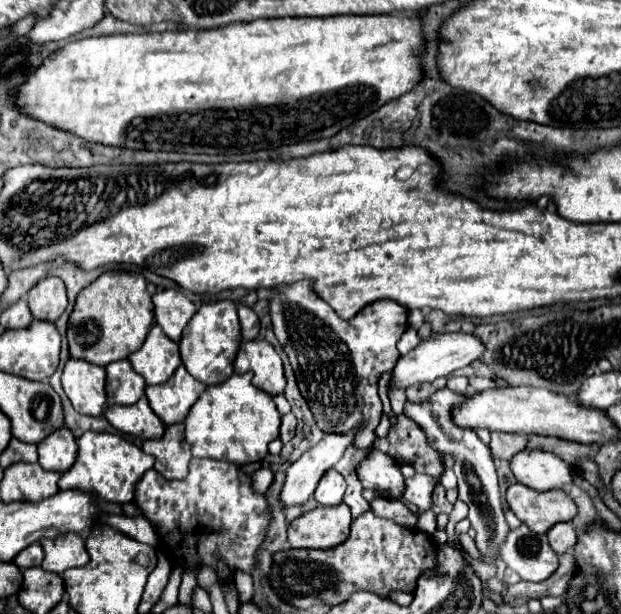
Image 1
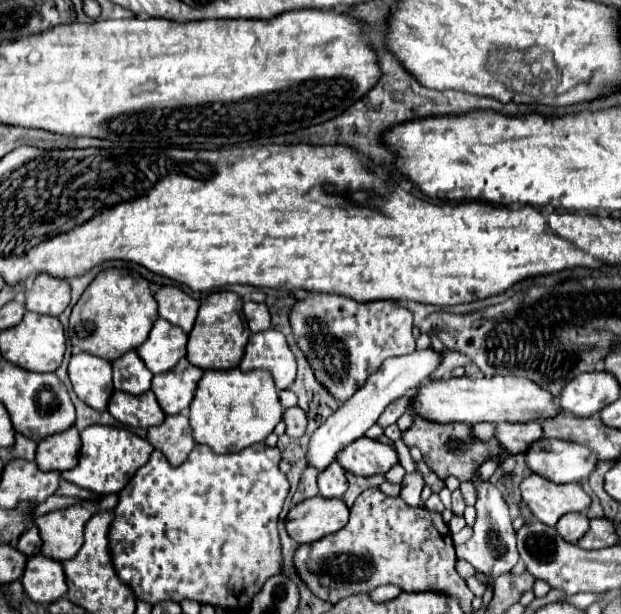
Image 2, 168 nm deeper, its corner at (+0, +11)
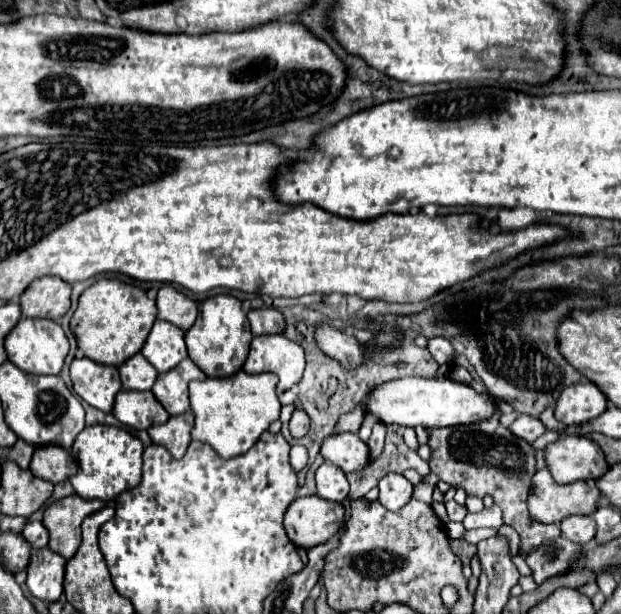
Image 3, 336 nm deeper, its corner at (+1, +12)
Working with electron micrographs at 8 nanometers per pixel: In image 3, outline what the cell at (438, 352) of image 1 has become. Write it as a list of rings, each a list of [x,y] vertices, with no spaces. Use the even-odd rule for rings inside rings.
[[[356,404],[350,412],[346,412],[346,414],[342,414],[342,416],[338,418],[338,424],[334,426],[334,434],[344,434],[344,432],[356,434],[356,432],[360,430],[366,414],[368,414],[366,406],[364,406],[364,404]]]

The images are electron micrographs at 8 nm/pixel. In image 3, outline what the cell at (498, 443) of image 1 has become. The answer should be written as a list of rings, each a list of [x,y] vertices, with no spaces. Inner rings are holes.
[[[520,414],[510,424],[510,432],[514,432],[514,436],[518,436],[518,438],[522,438],[522,440],[532,444],[536,438],[540,438],[546,432],[546,428],[544,428],[544,424],[538,418],[528,416],[528,414]]]

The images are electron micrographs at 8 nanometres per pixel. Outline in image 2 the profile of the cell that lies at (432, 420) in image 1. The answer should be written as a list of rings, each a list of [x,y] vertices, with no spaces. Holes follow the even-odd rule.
[[[475,475],[473,485],[477,487],[477,521],[473,525],[473,537],[465,543],[465,545],[457,545],[457,557],[469,561],[475,571],[497,579],[499,575],[511,573],[511,569],[517,565],[519,561],[519,551],[517,551],[517,539],[515,539],[515,531],[511,527],[511,519],[509,519],[509,511],[507,511],[507,503],[501,495],[501,491],[491,485],[489,481],[481,481]]]

